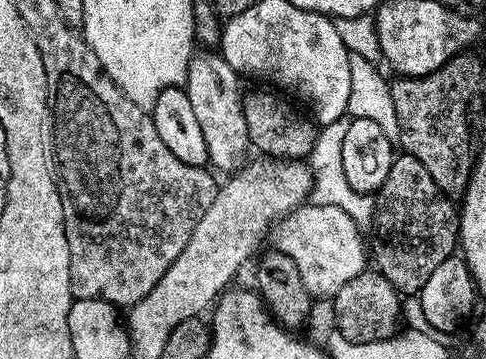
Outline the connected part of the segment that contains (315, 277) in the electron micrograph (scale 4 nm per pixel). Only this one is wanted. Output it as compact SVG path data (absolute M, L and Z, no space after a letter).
M303 204L297 206L291 214L287 214L281 222L277 223L276 248L280 252L284 252L284 256L292 256L296 268L300 268L304 288L308 288L311 299L326 298L326 300L330 300L340 292L340 288L344 288L344 284L348 284L348 280L356 280L356 276L360 276L362 271L367 269L368 246L364 241L364 234L358 230L361 230L359 223L354 222L352 216L348 216L348 212L344 212L340 208Z

